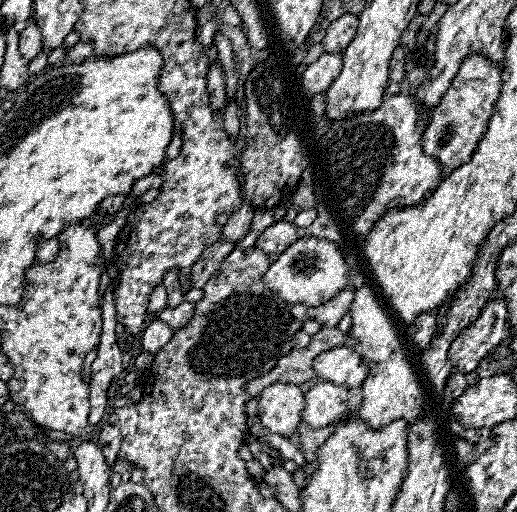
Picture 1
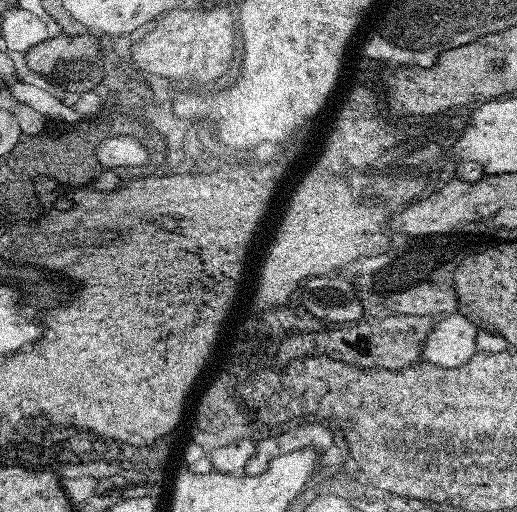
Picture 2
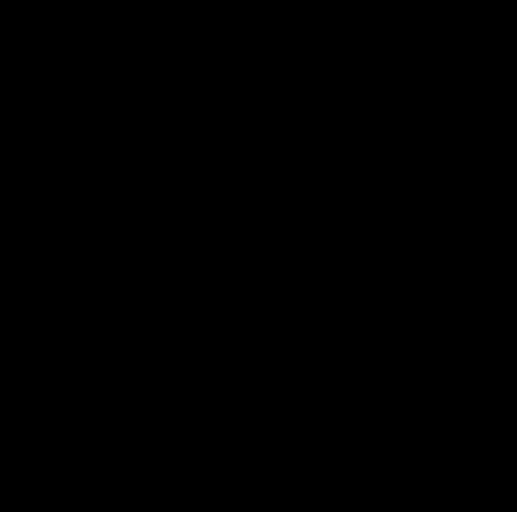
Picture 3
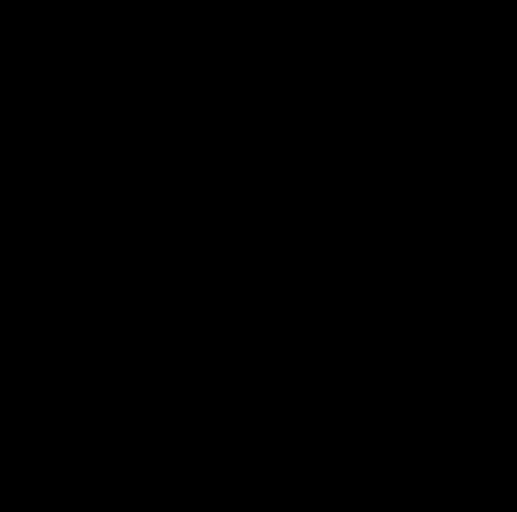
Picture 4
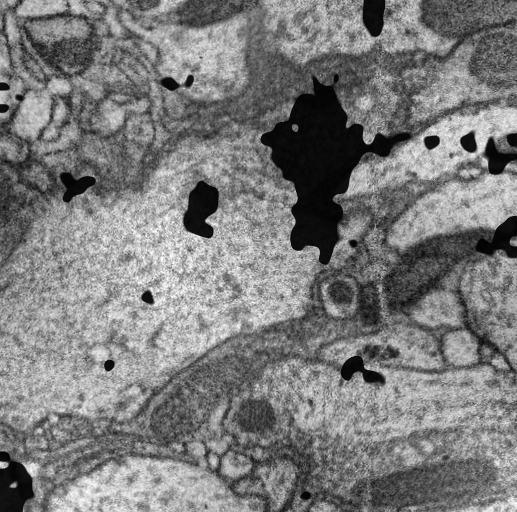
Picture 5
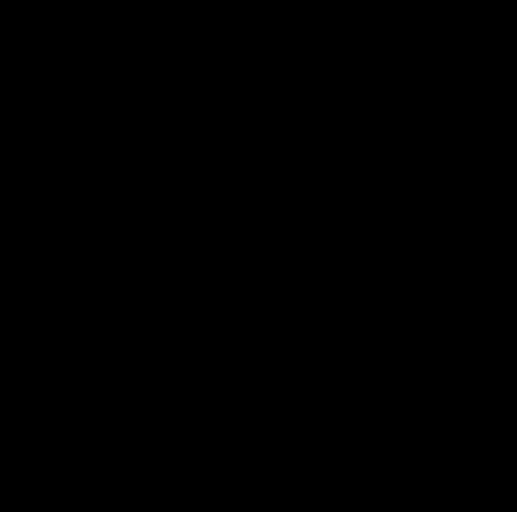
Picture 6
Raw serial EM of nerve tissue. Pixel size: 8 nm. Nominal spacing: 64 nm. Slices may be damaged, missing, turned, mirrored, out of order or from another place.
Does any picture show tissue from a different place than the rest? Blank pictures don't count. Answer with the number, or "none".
1

